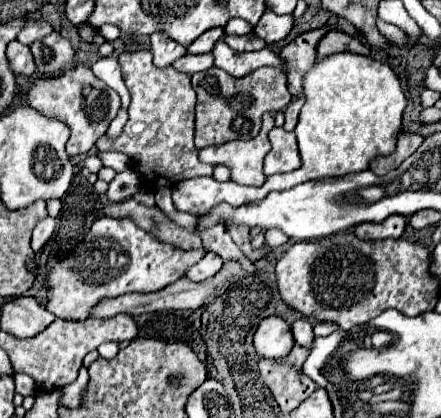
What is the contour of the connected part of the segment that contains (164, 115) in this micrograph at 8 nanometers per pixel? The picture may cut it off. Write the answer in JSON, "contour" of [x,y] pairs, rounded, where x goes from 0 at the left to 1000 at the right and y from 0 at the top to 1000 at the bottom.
{"contour":[[[340,122],[277,127],[268,146],[277,160],[281,199],[299,232],[299,246],[290,256],[295,285],[272,328],[263,333],[227,328],[218,342],[222,361],[286,366],[299,380],[308,409],[327,423],[327,433],[349,433],[322,438],[331,452],[354,452],[367,443],[390,447],[417,428],[481,419],[485,395],[449,385],[449,361],[440,347],[444,227],[431,203],[431,179],[408,175],[395,160],[376,165],[349,160]]]}

